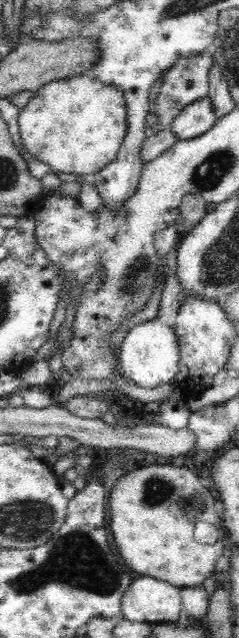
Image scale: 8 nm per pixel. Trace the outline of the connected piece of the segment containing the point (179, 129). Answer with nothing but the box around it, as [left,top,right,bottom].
[169,95,216,140]

